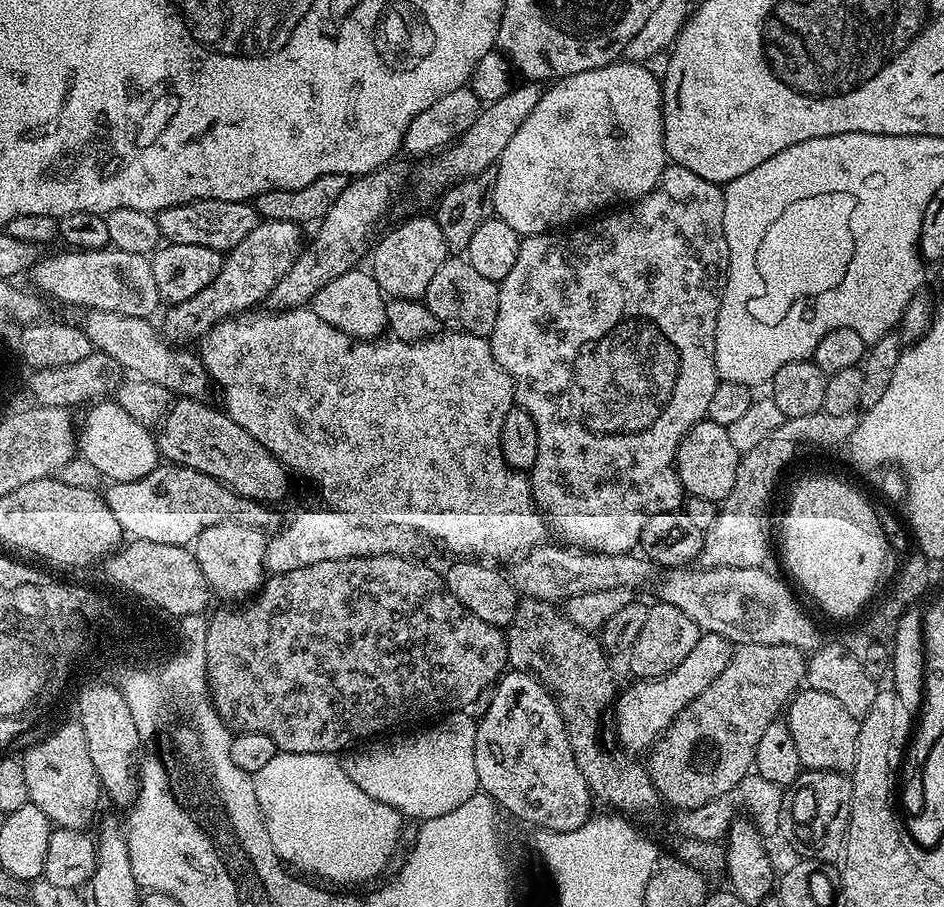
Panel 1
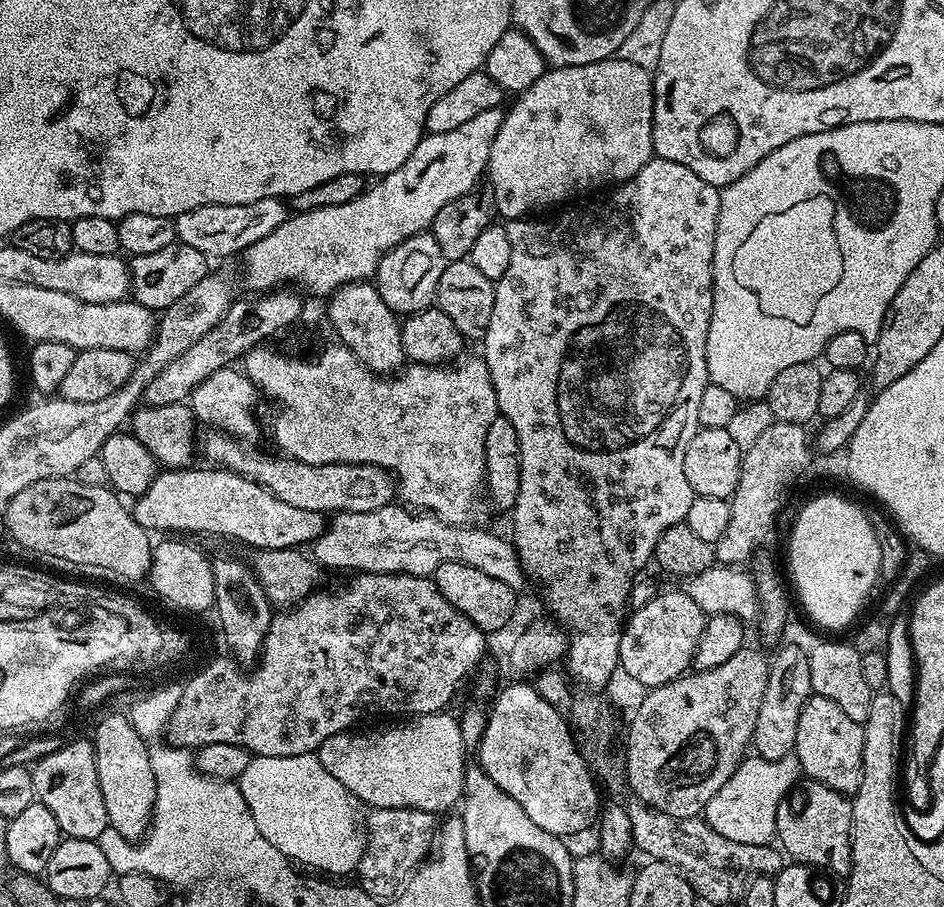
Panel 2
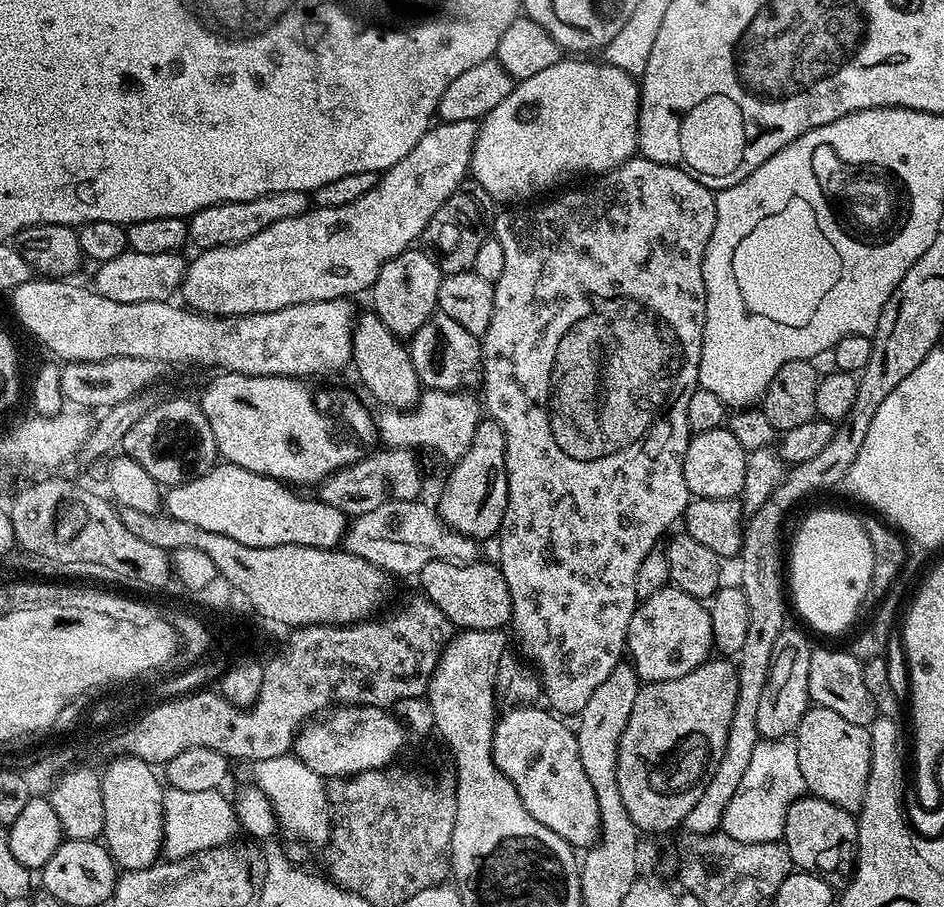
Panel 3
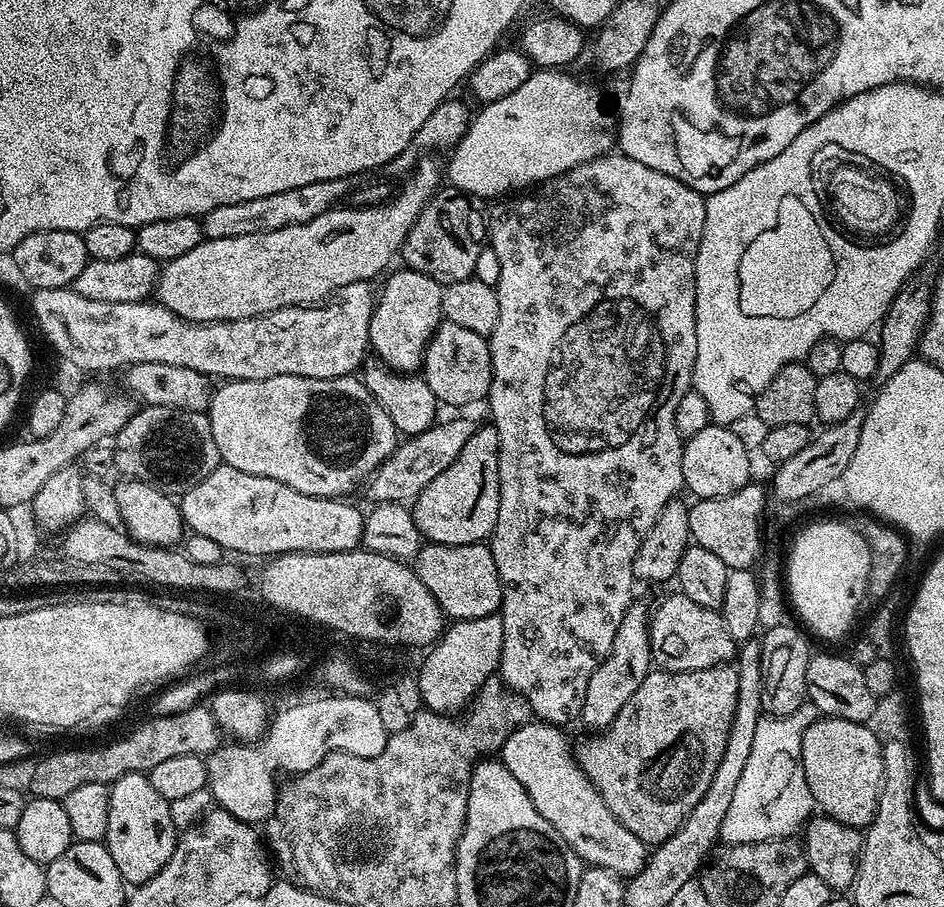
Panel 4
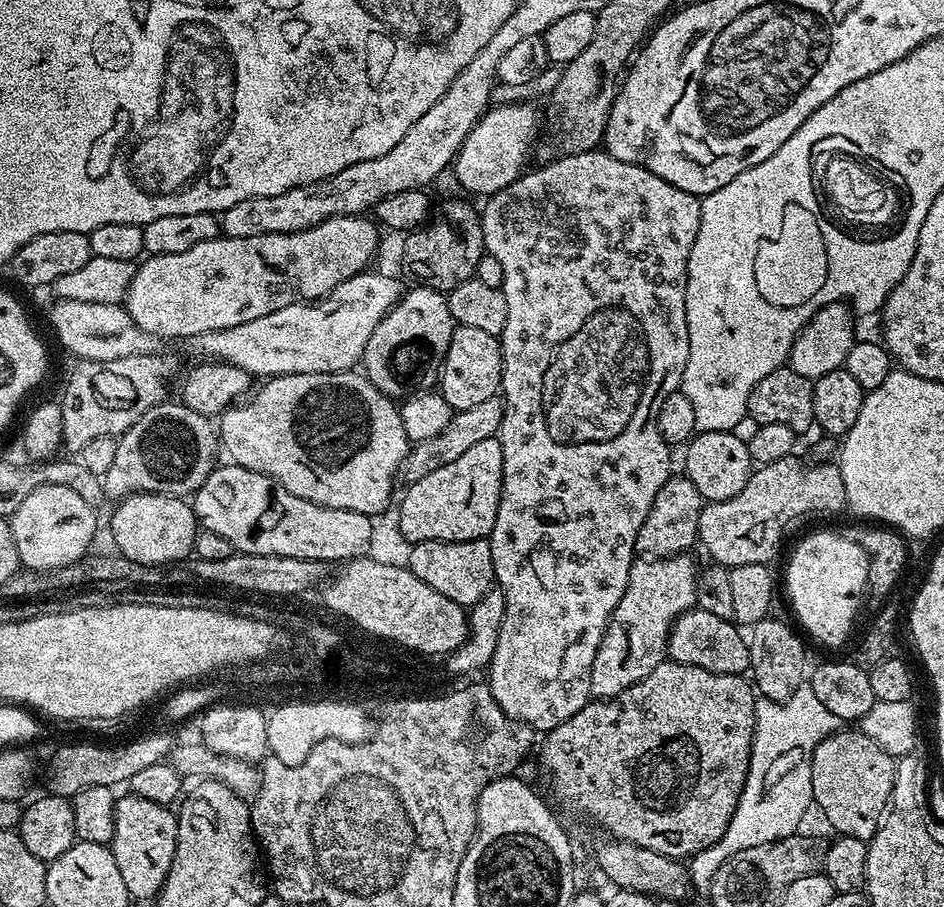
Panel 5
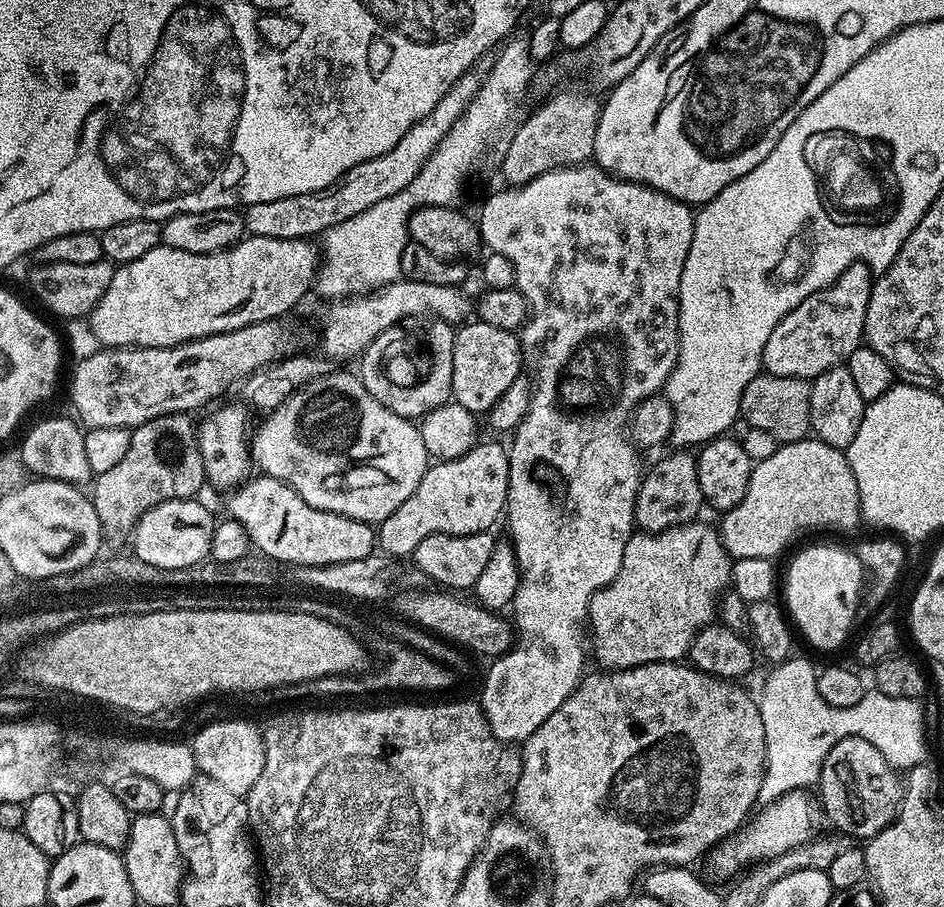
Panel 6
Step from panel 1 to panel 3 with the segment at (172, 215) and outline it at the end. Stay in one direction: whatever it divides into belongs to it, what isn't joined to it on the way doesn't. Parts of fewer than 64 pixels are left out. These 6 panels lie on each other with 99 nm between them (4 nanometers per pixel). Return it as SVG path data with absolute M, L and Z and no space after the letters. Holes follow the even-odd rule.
M282 190L253 200L235 200L225 204L215 204L192 213L188 220L188 238L193 245L196 243L197 249L200 250L241 244L246 242L246 238L254 238L254 234L262 234L262 230L274 226L274 222L301 216L302 213L309 211L309 208L309 193L298 190Z

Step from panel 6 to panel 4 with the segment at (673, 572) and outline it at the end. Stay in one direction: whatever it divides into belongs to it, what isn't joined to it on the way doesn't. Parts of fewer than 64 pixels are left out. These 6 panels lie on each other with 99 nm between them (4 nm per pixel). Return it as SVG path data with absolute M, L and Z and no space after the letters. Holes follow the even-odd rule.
M632 602L624 612L612 642L612 649L608 657L601 660L594 670L590 682L586 686L584 703L579 709L578 716L584 719L588 730L603 730L618 714L618 710L638 690L638 686L644 681L653 667L652 651L650 650L650 638L648 637L648 622L650 619L649 609L643 608L638 602Z

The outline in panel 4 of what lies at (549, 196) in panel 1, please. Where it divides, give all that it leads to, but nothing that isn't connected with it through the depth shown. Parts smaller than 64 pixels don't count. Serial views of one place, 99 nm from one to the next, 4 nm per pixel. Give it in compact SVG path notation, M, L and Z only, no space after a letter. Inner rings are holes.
M536 70L531 76L526 78L526 82L522 82L522 86L518 86L518 90L514 94L506 94L506 98L498 98L498 102L483 105L473 115L472 123L468 125L466 134L454 146L451 153L452 161L449 162L448 168L446 164L446 176L453 180L455 187L459 191L467 194L469 197L476 196L496 196L503 197L505 194L511 193L513 190L524 190L529 186L535 186L542 180L548 180L551 176L557 176L560 172L578 166L587 160L593 160L596 156L602 156L611 153L614 148L614 116L608 112L604 112L604 104L600 101L600 96L588 84L583 84L580 80L575 80L572 76L567 76L564 70Z

